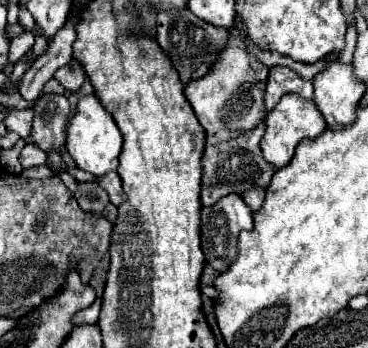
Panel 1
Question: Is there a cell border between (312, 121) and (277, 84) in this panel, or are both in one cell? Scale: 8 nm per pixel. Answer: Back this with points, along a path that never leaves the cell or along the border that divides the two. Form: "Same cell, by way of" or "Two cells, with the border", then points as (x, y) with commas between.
Two cells, with the border (267, 112), (272, 111), (272, 109), (274, 109), (274, 107), (278, 105), (280, 99), (282, 99), (284, 95), (294, 93)

